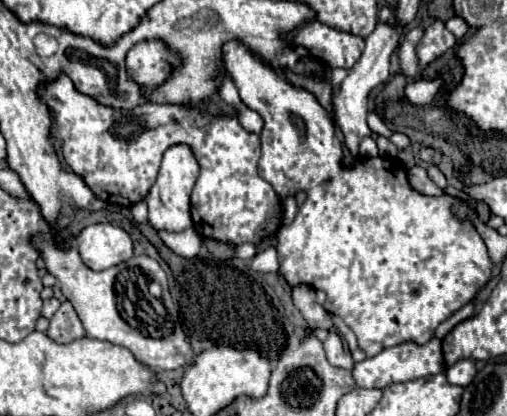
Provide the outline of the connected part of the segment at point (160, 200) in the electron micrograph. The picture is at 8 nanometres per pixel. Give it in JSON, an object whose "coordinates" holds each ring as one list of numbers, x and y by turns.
{"coordinates":[[183,143,171,145,163,153,163,161,161,161,161,167,159,167,159,177,157,177,155,185,151,187,151,191,145,197,145,201,149,203,149,223,157,231,167,229,167,231,179,233,179,231,185,231,185,229,193,227,189,197,191,197,191,189,197,181,197,175,199,175,199,163,197,163,189,145,183,145]]}

